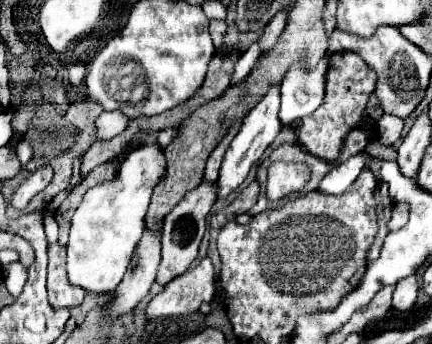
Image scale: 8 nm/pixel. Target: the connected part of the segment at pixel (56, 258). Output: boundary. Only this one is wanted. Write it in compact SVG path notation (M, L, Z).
M51 243L47 255L49 255L49 265L47 265L49 303L57 309L81 305L85 291L81 291L81 287L69 285L65 269L65 247L61 247L59 243Z

